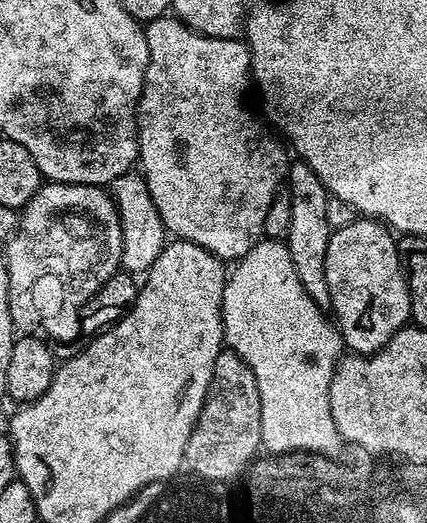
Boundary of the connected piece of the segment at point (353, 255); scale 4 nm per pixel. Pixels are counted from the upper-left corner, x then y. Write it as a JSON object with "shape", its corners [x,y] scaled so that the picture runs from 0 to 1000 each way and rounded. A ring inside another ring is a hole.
{"shape":[[[831,415],[824,428],[782,440],[768,459],[768,491],[759,495],[759,528],[768,528],[773,593],[813,671],[838,681],[876,677],[913,656],[918,642],[963,614],[960,553],[951,541],[946,503],[932,484],[932,463],[911,432],[883,417]]]}

